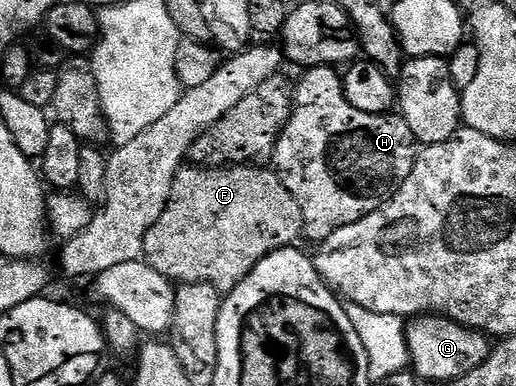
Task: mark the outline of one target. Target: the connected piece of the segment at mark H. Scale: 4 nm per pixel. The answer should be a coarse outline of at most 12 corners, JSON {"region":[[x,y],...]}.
{"region":[[310,67],[271,160],[323,241],[411,177],[400,114]]}

